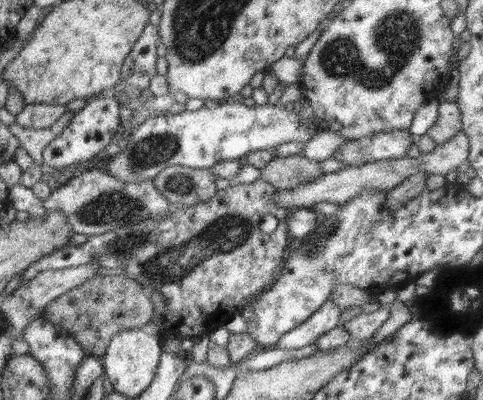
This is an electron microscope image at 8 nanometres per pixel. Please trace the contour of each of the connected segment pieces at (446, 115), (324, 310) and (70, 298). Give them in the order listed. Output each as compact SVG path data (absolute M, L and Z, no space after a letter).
M441 101L438 107L438 119L428 130L430 139L438 146L461 132L462 114L455 102Z
M328 299L316 312L309 316L302 324L295 326L279 338L276 344L280 350L300 350L304 346L316 344L315 342L329 330L336 328L340 323L341 308Z
M98 275L69 290L45 306L43 317L67 331L86 355L104 356L111 338L121 330L142 328L153 320L149 294L133 277Z

